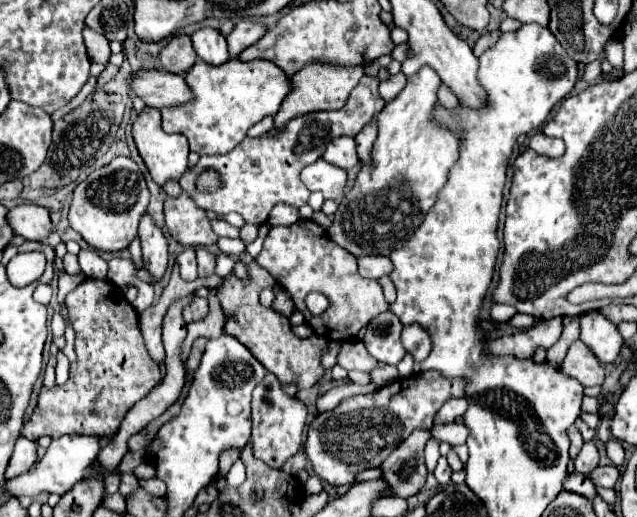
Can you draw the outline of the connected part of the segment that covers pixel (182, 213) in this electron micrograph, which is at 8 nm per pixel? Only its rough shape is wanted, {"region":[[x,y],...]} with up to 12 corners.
{"region":[[186,192],[166,200],[166,224],[182,245],[219,239]]}

